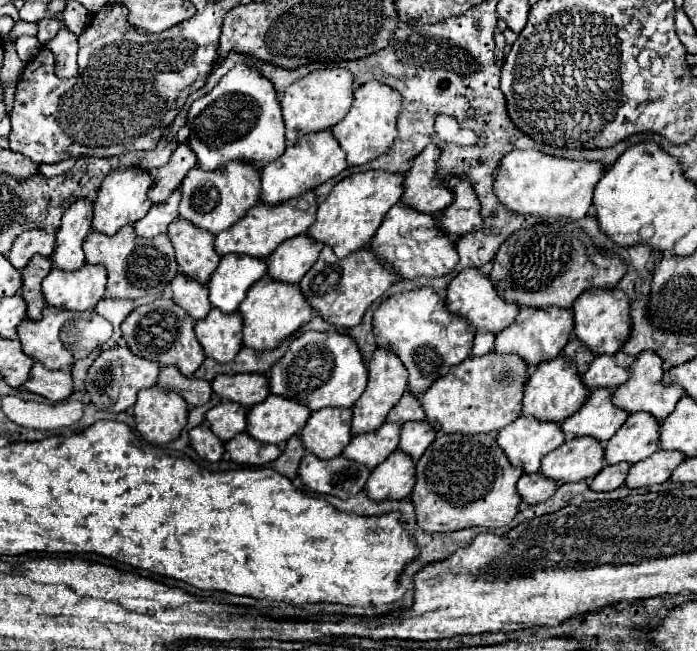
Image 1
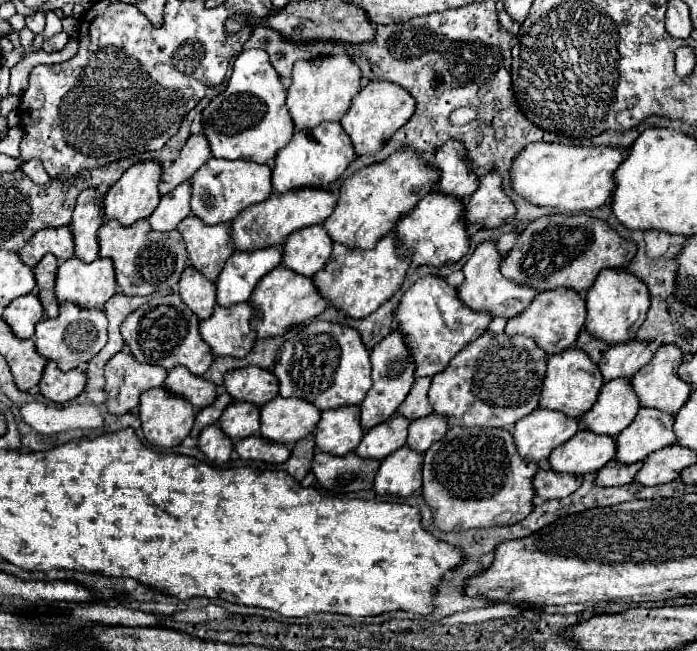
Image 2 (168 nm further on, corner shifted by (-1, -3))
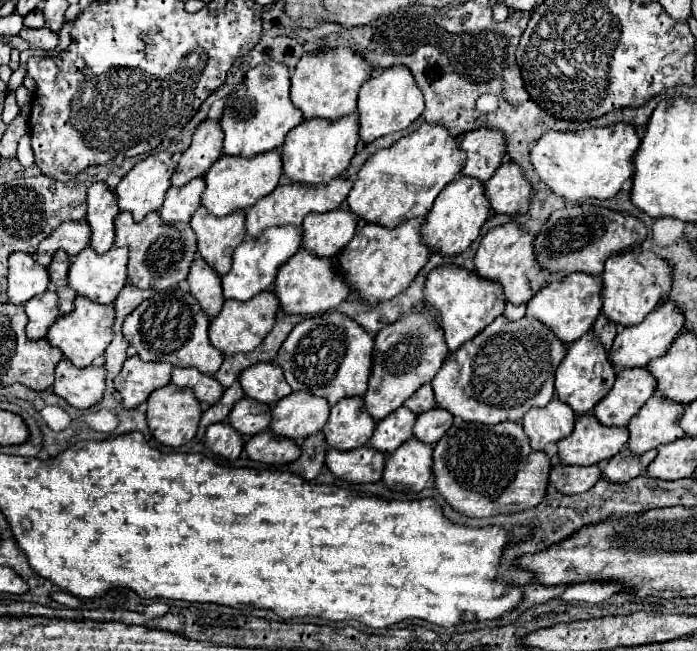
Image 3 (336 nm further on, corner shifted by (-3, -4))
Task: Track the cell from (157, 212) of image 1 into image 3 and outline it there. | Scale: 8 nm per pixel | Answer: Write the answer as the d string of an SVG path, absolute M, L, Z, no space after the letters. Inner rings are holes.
M195 178L189 184L175 188L171 186L165 194L165 202L159 210L161 218L169 224L175 222L189 222L191 214L201 206L201 194L205 190L205 180Z

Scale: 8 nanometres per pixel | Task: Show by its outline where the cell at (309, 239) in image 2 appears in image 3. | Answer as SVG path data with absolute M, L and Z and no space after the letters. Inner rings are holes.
M345 202L327 214L311 214L311 218L303 222L303 248L321 258L337 256L355 236L359 222L361 218L357 218Z

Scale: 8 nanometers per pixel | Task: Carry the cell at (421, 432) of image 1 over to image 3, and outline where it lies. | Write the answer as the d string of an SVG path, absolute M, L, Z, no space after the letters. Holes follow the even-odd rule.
M433 408L433 410L419 414L413 432L421 442L433 446L451 428L451 424L453 424L451 412L447 412L445 408Z

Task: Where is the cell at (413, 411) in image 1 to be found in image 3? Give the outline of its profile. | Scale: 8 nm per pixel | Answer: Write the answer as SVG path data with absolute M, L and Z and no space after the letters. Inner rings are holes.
M431 384L421 386L411 398L407 398L405 406L407 406L411 412L415 412L415 414L421 414L421 412L427 412L427 410L435 408L437 402L435 402L435 396L433 396L433 388L431 388Z

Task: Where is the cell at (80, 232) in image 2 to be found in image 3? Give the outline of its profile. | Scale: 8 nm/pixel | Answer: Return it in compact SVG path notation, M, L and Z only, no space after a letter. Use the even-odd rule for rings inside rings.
M95 182L87 190L87 222L93 230L91 248L99 254L111 250L115 240L115 216L119 214L117 198L105 182Z

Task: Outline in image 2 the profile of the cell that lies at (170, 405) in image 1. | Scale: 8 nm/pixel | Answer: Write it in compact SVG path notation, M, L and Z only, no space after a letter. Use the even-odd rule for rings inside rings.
M155 387L141 393L139 417L143 435L151 445L175 447L189 435L195 409L189 401L165 387Z

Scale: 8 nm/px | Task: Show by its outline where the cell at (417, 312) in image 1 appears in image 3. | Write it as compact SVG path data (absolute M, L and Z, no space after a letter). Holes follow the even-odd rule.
M455 264L437 266L427 276L425 304L441 314L441 326L445 332L445 342L449 352L455 352L463 342L475 338L489 322L505 310L505 294L499 282L479 276L475 270L467 270Z

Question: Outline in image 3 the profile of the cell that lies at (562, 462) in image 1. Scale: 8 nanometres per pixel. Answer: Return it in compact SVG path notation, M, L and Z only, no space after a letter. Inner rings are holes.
M583 414L577 418L573 434L557 442L559 458L563 464L599 464L601 460L609 460L621 452L627 438L627 428L601 426L593 414Z

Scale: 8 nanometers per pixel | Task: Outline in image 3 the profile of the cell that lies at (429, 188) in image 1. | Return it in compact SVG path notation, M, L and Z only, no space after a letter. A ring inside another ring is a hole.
M481 126L463 136L461 150L467 154L467 162L461 174L477 178L479 182L485 184L501 166L507 154L505 134L497 128Z

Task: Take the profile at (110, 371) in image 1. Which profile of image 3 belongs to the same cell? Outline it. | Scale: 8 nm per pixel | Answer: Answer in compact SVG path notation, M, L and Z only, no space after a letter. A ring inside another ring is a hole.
M139 356L127 358L119 376L115 378L115 390L121 394L125 408L137 408L149 398L149 394L171 382L173 366L169 362L143 362Z

